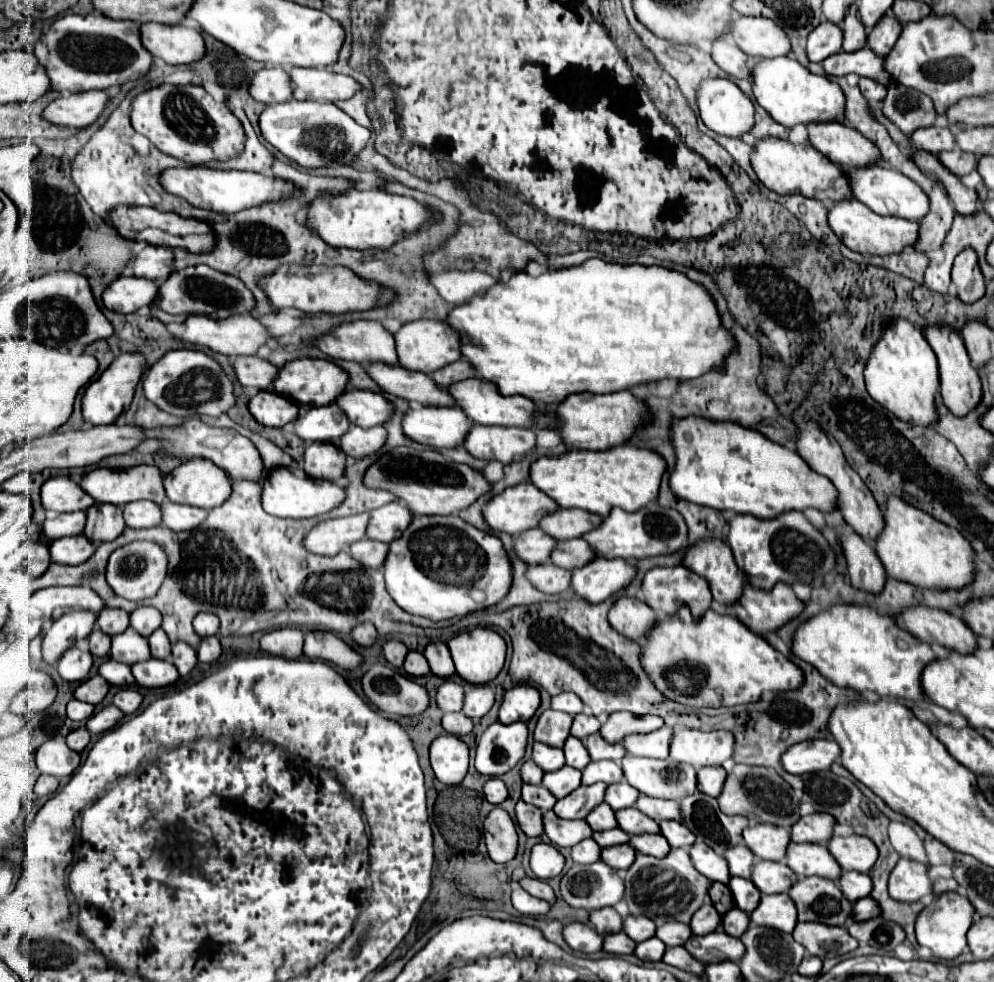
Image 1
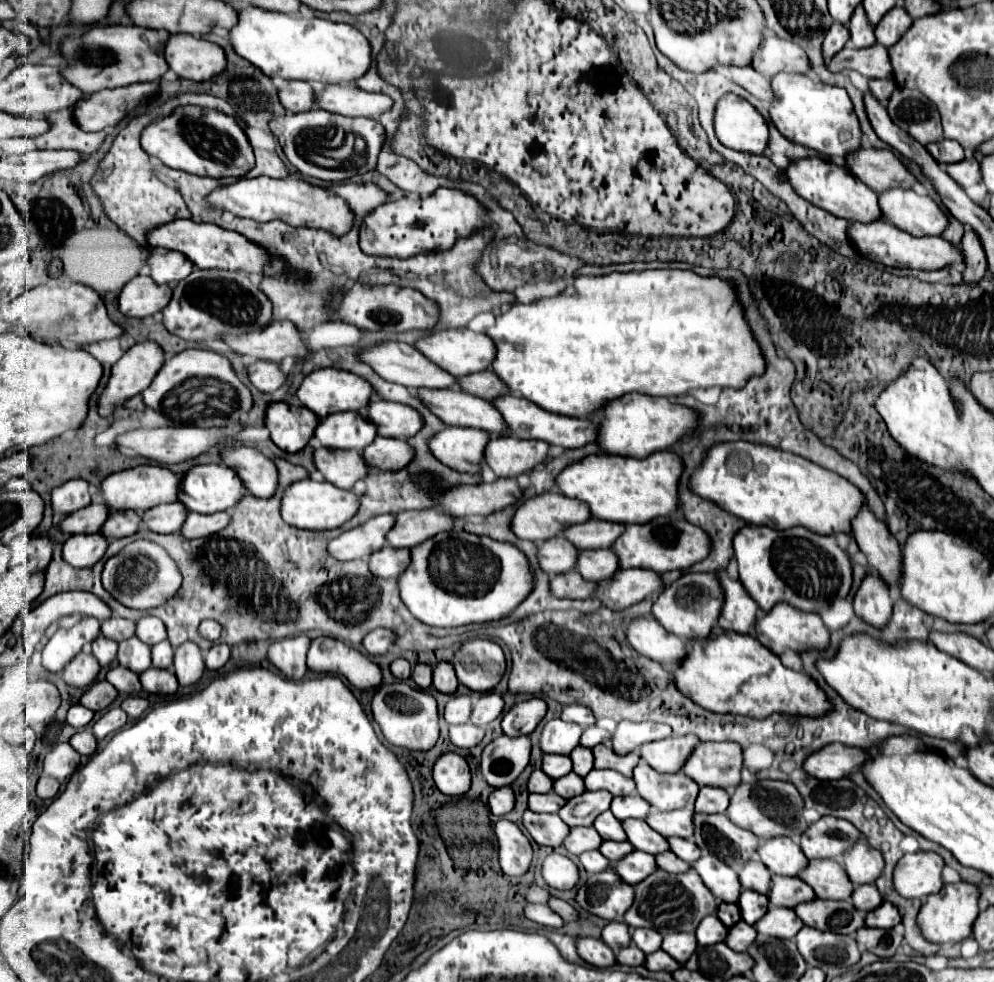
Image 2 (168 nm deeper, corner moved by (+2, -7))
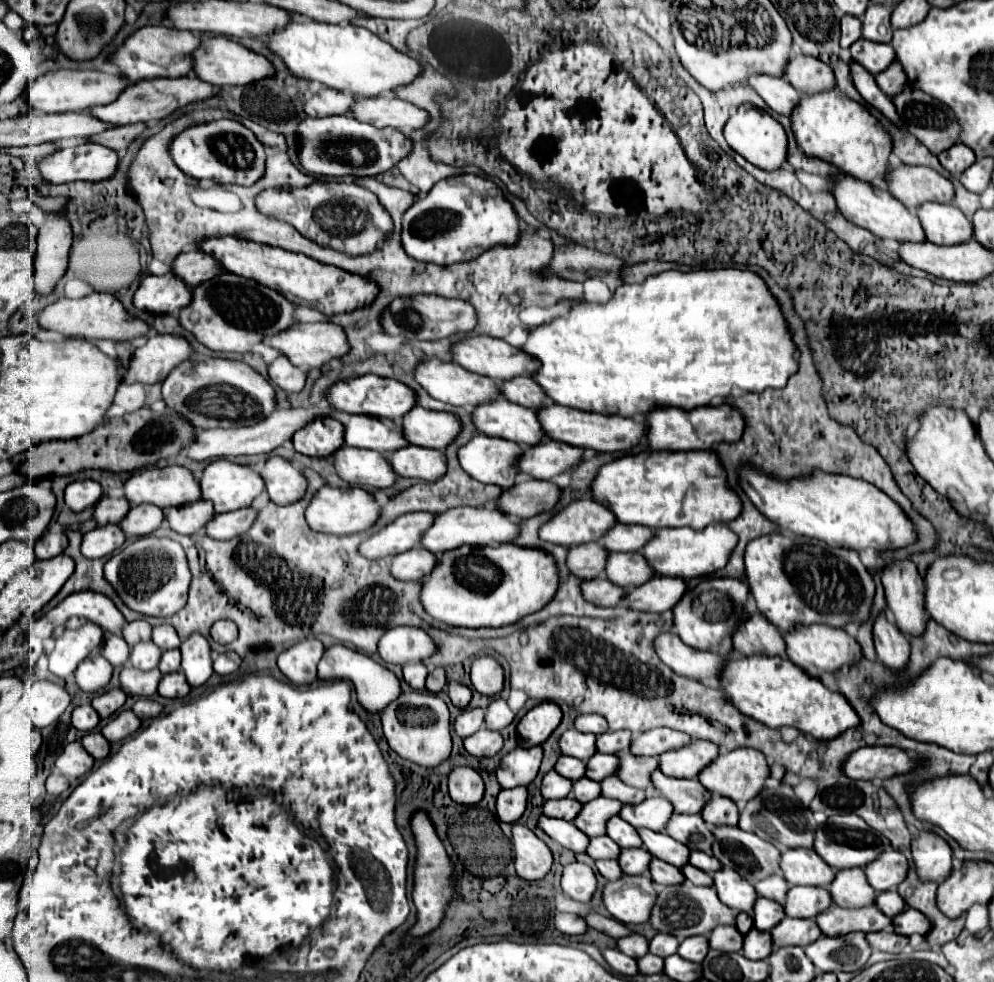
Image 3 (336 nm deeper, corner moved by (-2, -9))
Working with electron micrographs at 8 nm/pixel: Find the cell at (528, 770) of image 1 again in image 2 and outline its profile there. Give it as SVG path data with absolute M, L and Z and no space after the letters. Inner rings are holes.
M535 770L529 778L529 792L551 792L553 790L553 780L543 772L543 770Z

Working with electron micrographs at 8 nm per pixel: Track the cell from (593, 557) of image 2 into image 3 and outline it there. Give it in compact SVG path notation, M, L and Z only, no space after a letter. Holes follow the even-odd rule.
M611 552L607 556L605 574L621 588L635 588L655 576L651 566L639 552Z

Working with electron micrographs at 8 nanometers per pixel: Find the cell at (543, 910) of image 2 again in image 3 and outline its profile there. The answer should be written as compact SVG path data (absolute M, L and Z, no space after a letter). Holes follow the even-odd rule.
M557 912L555 914L555 928L563 934L569 934L569 936L575 936L575 934L583 934L587 930L585 926L585 920L577 914L561 914Z

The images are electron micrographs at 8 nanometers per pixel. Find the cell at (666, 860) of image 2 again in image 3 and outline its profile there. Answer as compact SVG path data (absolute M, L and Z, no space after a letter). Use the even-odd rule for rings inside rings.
M685 864L685 866L681 868L681 872L683 872L683 876L685 876L687 880L691 880L691 882L697 884L697 886L711 886L711 884L713 884L711 874L707 874L707 872L691 866L691 864Z

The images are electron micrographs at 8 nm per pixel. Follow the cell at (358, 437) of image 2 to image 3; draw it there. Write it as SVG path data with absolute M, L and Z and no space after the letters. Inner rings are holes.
M353 414L345 422L345 444L385 454L407 446L407 440L403 438L401 424L395 420Z

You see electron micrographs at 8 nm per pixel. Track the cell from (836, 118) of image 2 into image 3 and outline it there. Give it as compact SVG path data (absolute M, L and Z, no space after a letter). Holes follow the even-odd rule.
M839 90L827 92L801 92L799 104L791 114L791 130L795 134L797 146L807 154L831 162L841 172L871 180L875 176L885 178L891 154L891 136L883 130L875 116L871 116L861 104L851 98L843 98Z

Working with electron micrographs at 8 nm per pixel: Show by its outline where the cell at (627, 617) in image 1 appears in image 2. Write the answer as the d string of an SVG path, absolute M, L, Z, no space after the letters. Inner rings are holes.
M635 618L627 626L627 640L639 654L665 666L677 666L687 656L687 644L663 630L655 618Z

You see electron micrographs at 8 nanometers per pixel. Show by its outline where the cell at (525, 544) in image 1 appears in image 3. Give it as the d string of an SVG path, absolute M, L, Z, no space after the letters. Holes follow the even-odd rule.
M585 542L579 546L571 546L567 552L567 568L577 578L597 578L605 570L607 550L601 548L599 542Z

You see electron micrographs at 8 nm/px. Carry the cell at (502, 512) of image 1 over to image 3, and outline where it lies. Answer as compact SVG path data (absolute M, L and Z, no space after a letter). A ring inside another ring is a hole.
M579 498L547 520L539 528L539 538L567 548L583 542L599 542L615 522L609 508L603 508L591 498Z

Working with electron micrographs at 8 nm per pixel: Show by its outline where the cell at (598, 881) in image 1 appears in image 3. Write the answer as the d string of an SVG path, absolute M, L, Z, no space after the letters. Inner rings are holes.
M649 874L627 876L603 886L603 904L607 912L623 924L647 922L655 902L655 888Z

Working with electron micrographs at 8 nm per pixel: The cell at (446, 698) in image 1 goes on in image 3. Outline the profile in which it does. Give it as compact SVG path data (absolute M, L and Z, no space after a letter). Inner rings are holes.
M465 708L453 722L453 728L455 732L461 736L461 738L467 738L471 734L475 734L481 724L483 724L483 716L485 716L485 710L481 708Z

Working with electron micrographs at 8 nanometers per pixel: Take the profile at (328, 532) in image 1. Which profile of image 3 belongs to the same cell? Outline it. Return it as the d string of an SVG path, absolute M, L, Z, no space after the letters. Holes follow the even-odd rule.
M409 512L375 532L371 538L367 538L359 552L369 560L379 558L391 558L399 552L411 550L419 546L421 532L427 528L427 524L433 522L433 514L429 512Z

